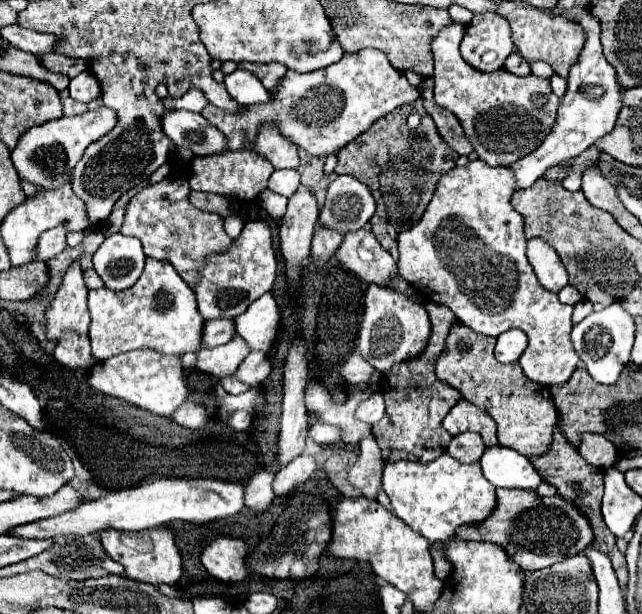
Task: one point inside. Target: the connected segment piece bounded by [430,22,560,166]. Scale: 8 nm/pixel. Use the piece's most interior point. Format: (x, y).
(522, 110)

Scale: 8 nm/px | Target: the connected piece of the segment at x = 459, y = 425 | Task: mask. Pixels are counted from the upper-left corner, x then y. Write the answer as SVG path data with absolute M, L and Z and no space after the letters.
M460 400L448 412L448 416L444 418L442 424L444 424L444 430L450 432L452 436L456 436L460 432L476 432L482 436L486 446L498 446L494 418L486 410L474 406L466 400Z

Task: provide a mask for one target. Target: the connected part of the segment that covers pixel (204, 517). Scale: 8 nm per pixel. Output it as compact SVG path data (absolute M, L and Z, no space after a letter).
M158 478L140 486L112 490L98 500L82 502L76 510L64 512L54 518L30 522L18 526L10 534L20 538L54 538L54 536L84 536L100 532L104 528L116 530L146 530L172 520L182 520L190 524L206 524L212 520L228 518L244 508L244 490L236 482L224 482L216 478Z

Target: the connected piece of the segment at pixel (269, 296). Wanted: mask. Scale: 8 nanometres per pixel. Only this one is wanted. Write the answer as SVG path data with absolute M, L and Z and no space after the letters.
M266 292L260 300L252 302L244 314L236 318L236 328L250 350L268 352L276 340L278 320L280 312L274 292Z

